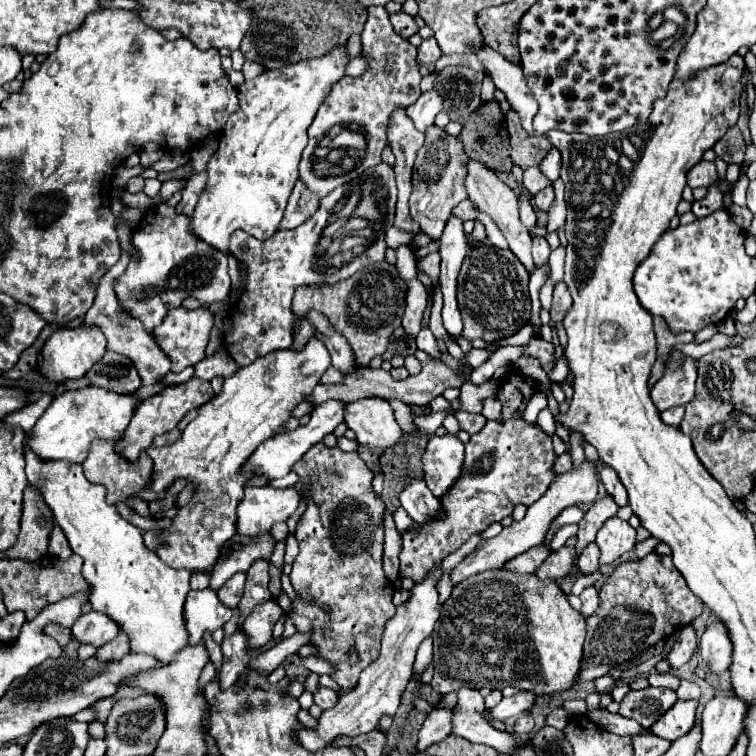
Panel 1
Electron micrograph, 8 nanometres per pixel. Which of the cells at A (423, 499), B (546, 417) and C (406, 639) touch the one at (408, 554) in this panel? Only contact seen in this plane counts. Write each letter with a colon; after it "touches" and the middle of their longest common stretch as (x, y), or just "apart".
A: touches (433, 518)
B: touches (543, 430)
C: touches (427, 574)

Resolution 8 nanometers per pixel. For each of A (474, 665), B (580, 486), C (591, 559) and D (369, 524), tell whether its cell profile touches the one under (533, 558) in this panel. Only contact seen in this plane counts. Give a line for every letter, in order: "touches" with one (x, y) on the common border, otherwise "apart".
A: touches (515, 572)
B: touches (521, 553)
C: apart
D: apart

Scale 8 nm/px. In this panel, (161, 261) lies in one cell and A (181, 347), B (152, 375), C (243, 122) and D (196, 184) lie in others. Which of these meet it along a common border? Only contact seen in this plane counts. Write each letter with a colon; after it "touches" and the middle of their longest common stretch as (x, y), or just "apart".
A: touches (165, 316)
B: touches (118, 305)
C: touches (203, 240)
D: touches (180, 214)

